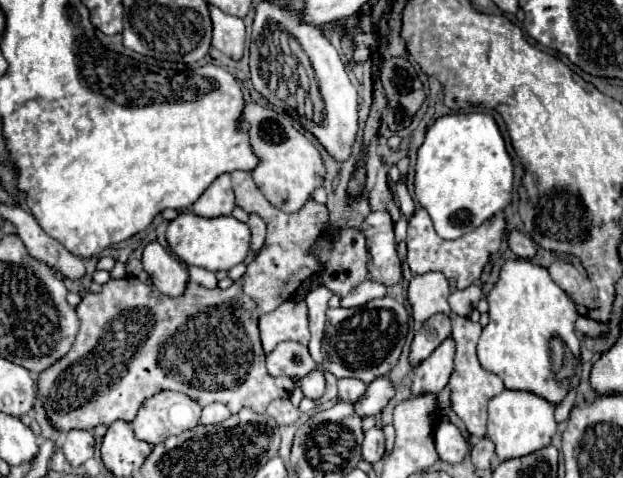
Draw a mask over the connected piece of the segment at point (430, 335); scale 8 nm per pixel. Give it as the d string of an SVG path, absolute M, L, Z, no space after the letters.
M435 314L433 318L429 318L427 322L421 324L421 328L417 330L413 342L411 342L411 352L409 352L409 364L417 366L421 364L425 358L429 358L429 354L433 354L433 350L451 334L451 318L445 314Z

